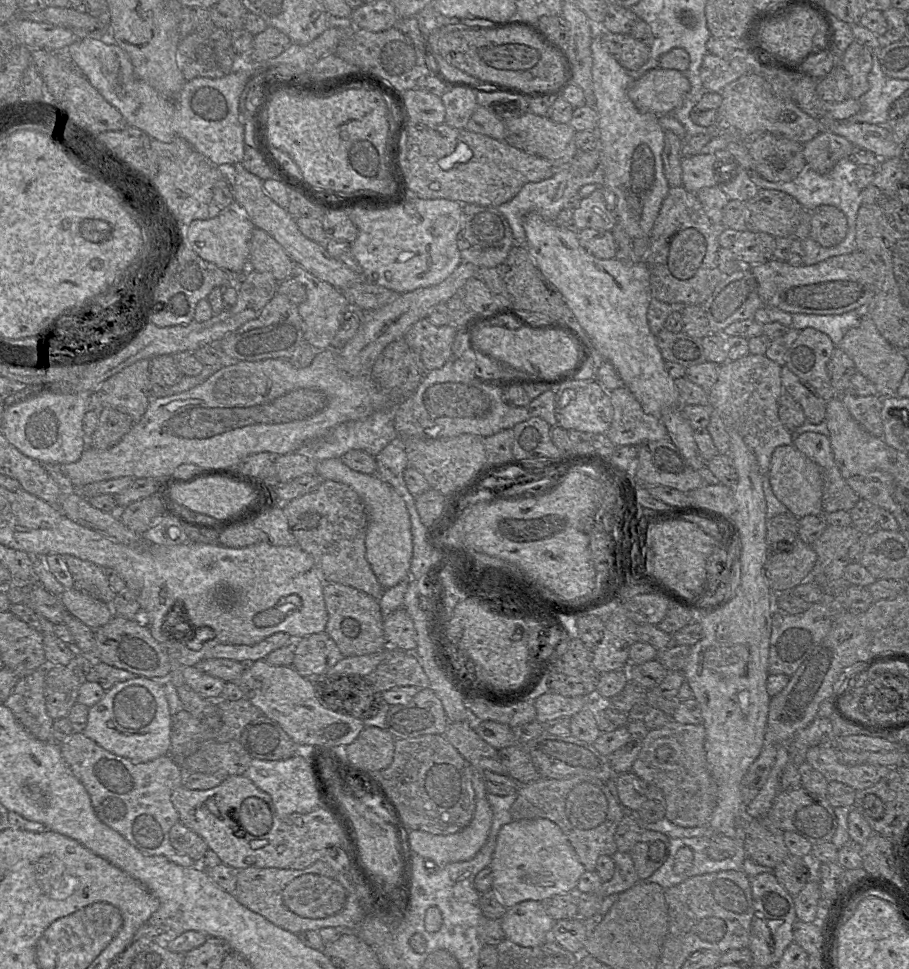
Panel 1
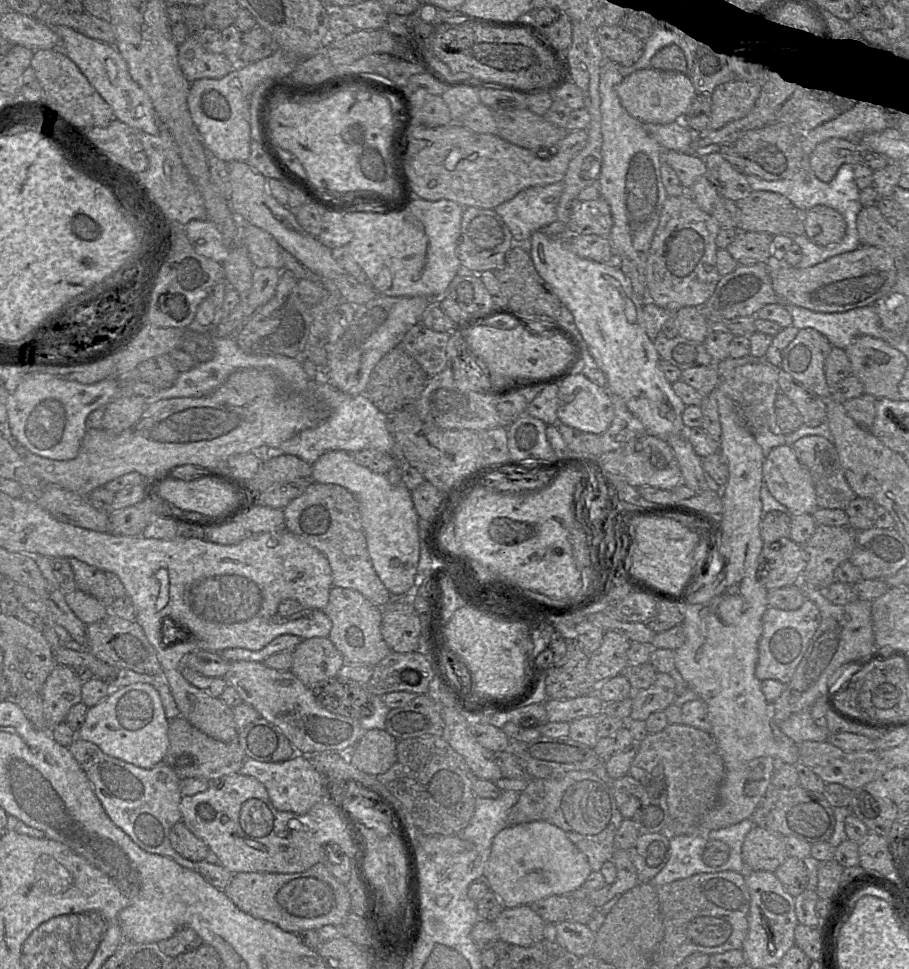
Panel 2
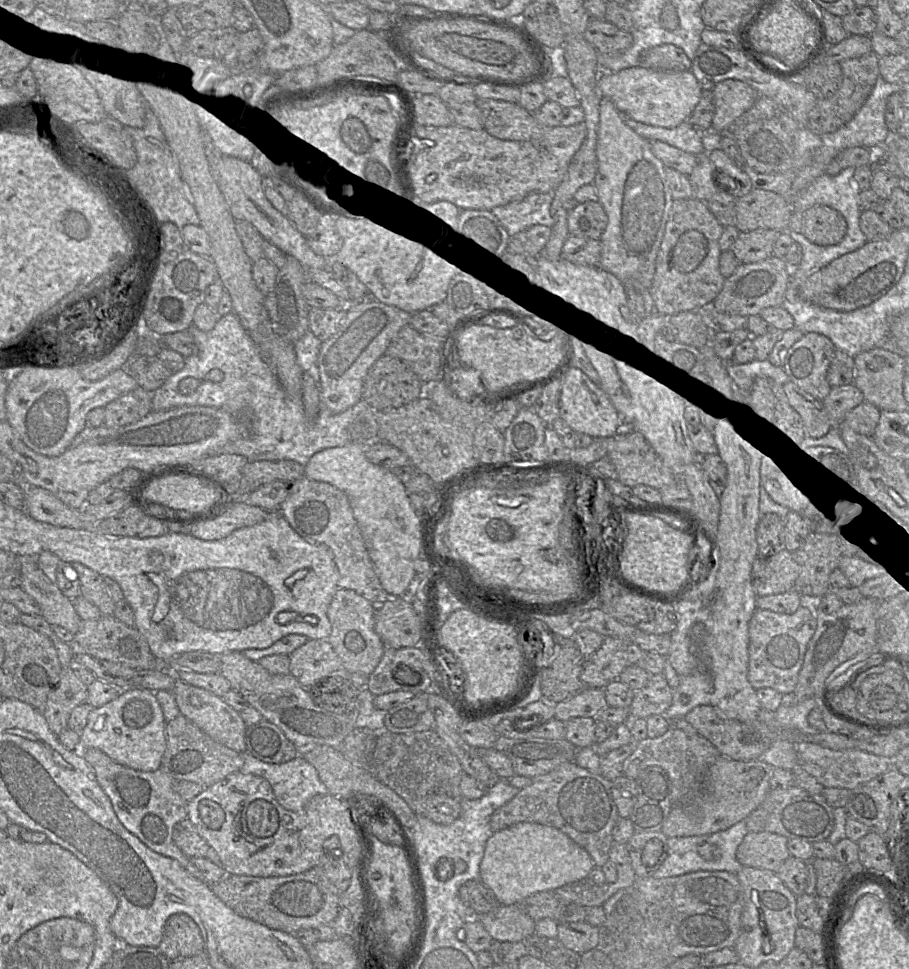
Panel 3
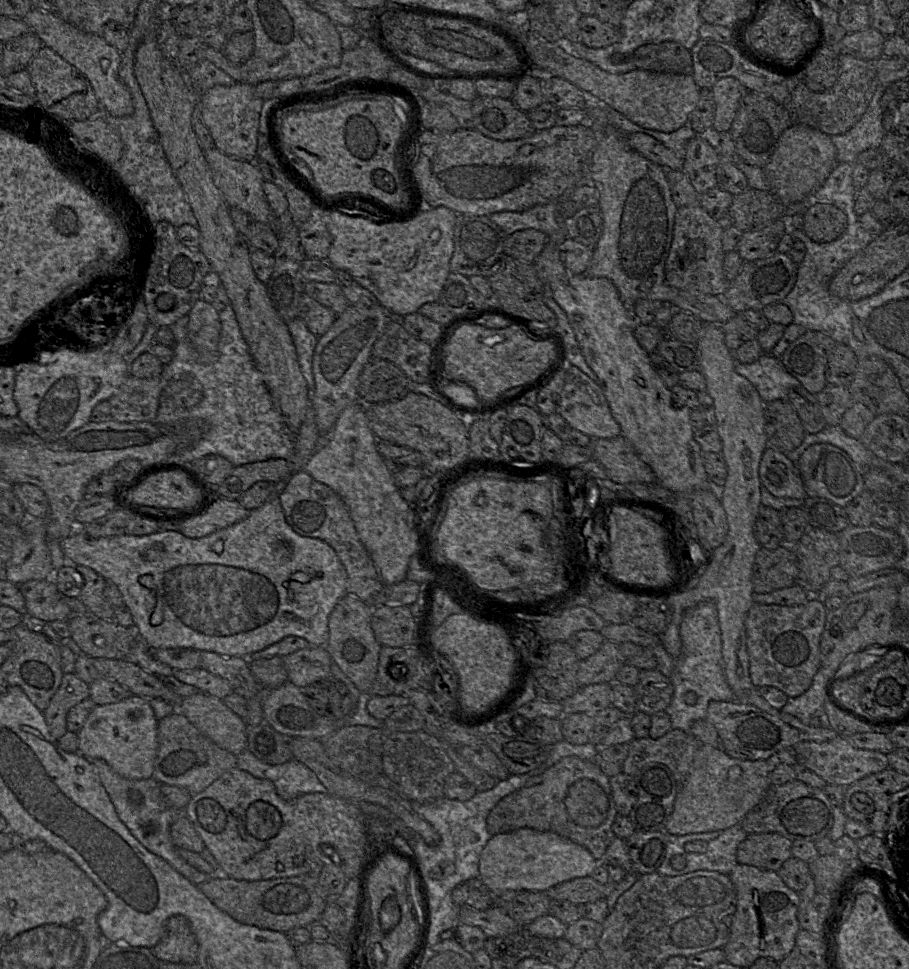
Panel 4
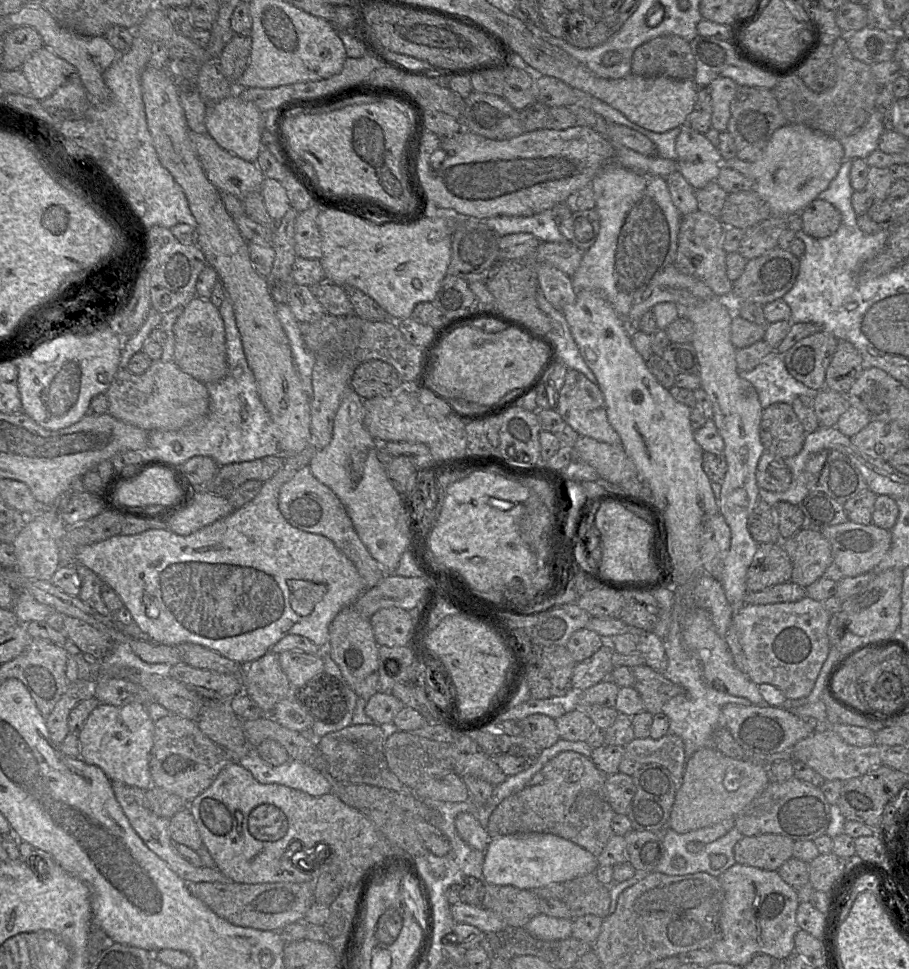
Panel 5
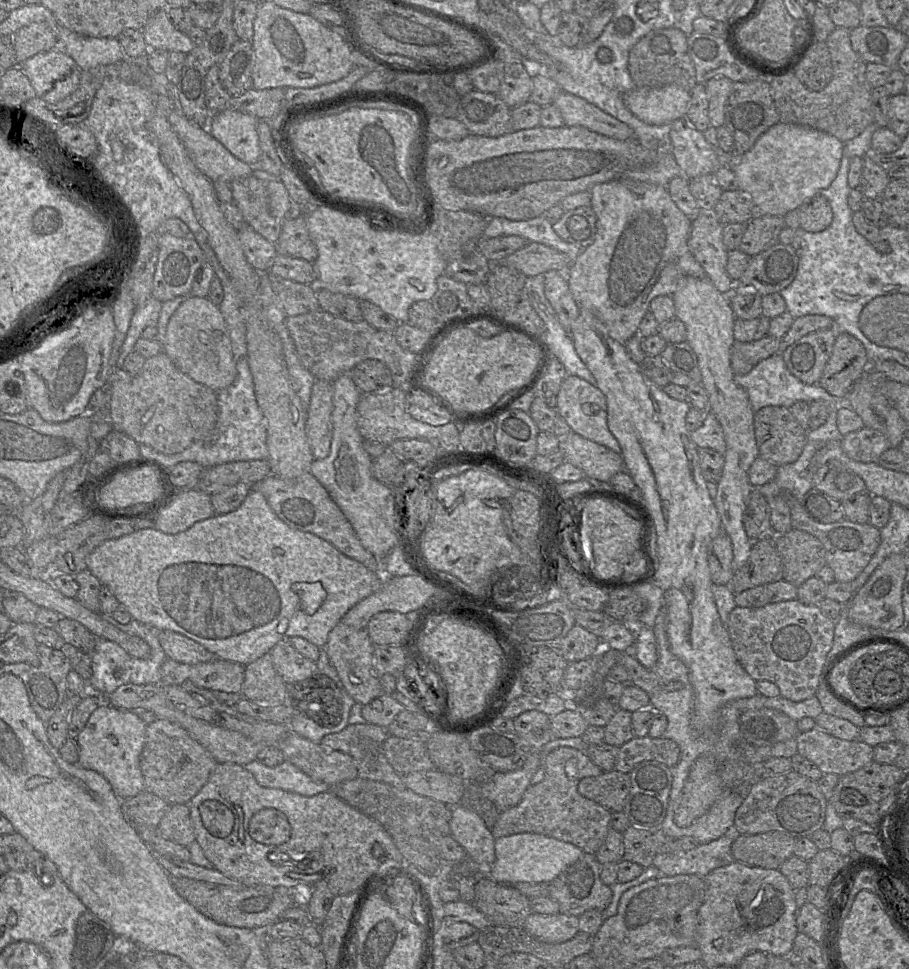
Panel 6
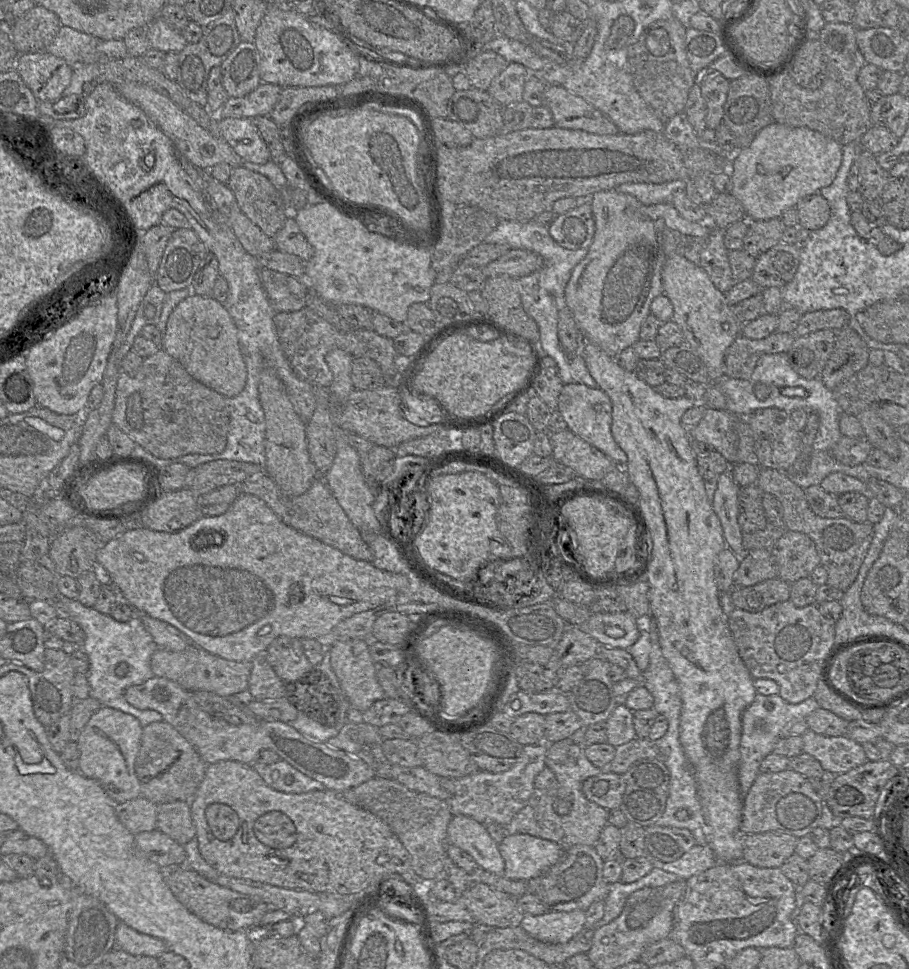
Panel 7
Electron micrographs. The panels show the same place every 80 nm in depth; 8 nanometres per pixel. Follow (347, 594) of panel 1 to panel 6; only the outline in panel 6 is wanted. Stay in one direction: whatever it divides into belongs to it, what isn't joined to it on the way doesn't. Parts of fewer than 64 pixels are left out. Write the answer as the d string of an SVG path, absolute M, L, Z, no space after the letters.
M342 622L332 629L325 646L319 647L327 652L344 689L355 702L362 705L369 703L383 693L379 677L374 673L374 647L366 629L354 628Z

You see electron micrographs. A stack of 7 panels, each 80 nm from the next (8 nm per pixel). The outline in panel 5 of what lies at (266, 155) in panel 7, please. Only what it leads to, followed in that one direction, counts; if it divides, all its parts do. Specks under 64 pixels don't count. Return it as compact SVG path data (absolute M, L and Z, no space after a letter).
M238 92L214 103L208 104L205 125L208 134L225 150L250 162L256 162L263 148L264 113L253 103L241 99Z

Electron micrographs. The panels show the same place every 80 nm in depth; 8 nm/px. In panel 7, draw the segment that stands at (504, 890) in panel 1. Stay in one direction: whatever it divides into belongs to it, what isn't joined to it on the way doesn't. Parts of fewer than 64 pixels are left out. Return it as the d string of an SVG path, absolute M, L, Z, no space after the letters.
M528 834L507 835L498 849L505 862L503 876L519 880L540 876L563 854L559 844Z

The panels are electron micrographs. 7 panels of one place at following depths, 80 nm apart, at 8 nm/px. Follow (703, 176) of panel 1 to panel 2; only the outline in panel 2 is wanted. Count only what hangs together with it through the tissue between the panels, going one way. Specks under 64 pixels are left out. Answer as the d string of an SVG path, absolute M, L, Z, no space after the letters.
M666 150L663 151L662 157L663 161L676 172L686 190L689 190L699 177L707 174L704 159L695 153L679 153L674 150Z

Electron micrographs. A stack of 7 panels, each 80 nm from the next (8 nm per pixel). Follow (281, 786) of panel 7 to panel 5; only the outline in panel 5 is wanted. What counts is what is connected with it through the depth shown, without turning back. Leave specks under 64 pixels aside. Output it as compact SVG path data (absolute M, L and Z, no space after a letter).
M249 748L247 754L238 762L263 784L277 783L301 790L312 796L332 792L332 781L325 773L296 759L273 766L262 760L254 748Z

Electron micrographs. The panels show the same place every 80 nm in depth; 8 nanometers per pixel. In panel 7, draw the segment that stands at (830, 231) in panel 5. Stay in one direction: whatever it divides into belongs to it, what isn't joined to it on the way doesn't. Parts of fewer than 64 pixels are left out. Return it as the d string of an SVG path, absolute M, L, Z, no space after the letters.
M820 193L801 199L795 209L798 215L798 228L809 231L823 228L830 218L829 204Z

